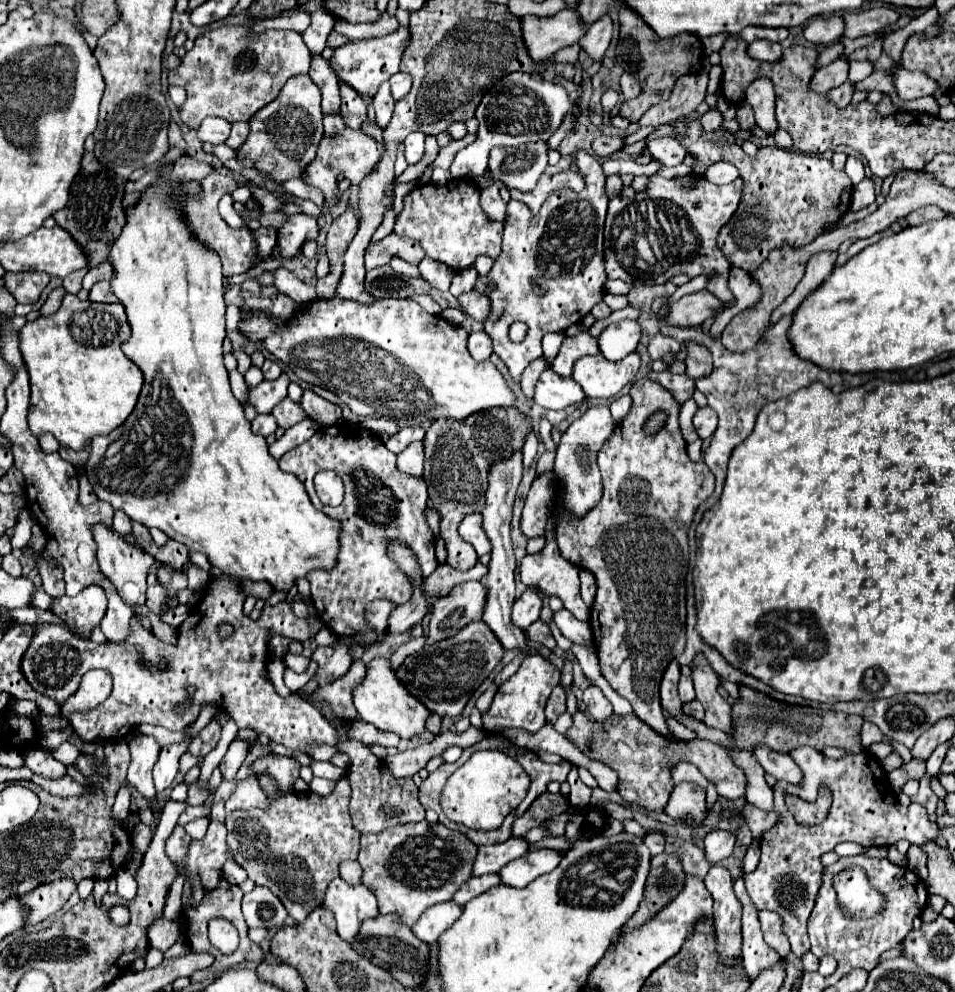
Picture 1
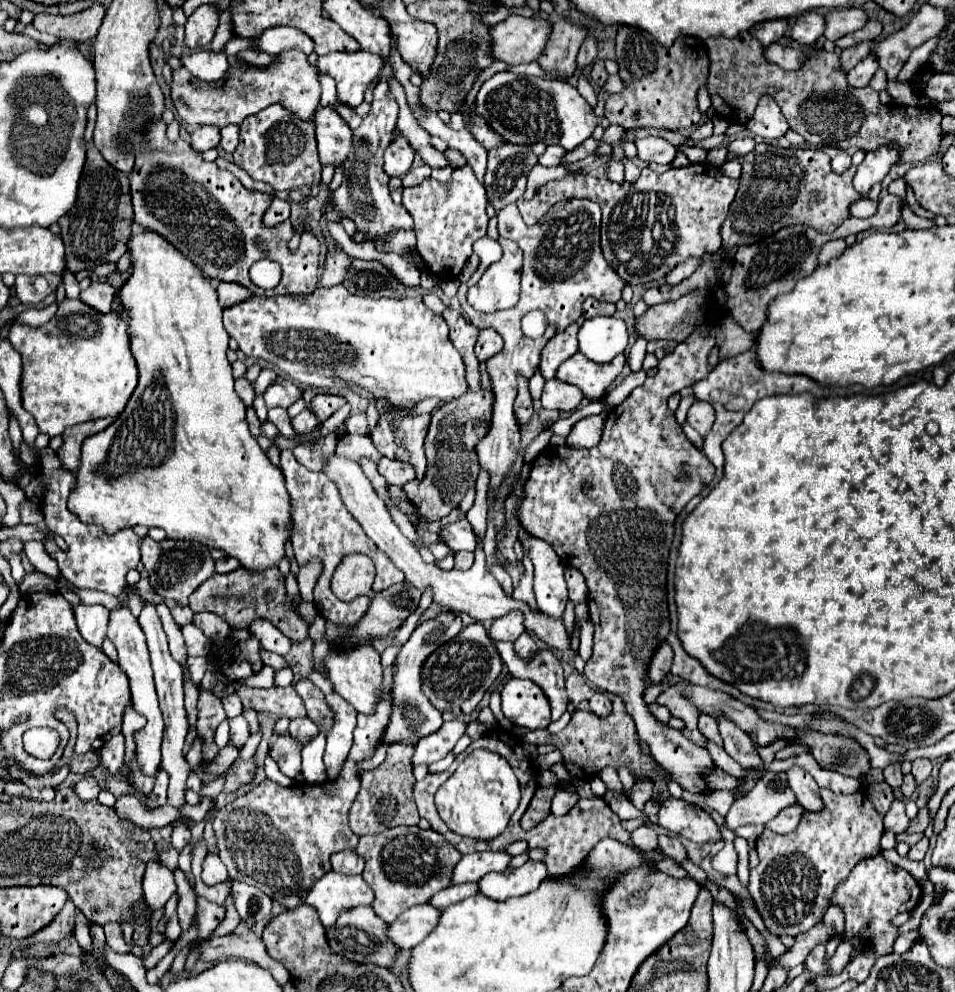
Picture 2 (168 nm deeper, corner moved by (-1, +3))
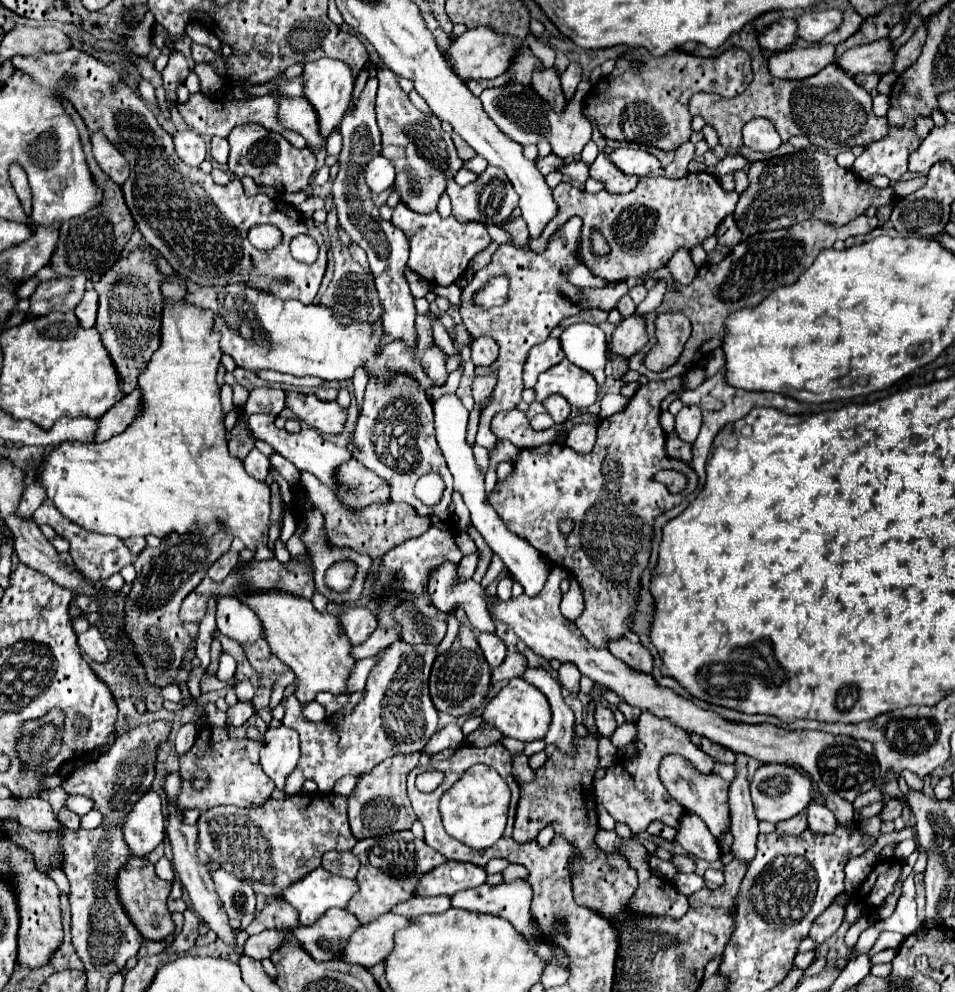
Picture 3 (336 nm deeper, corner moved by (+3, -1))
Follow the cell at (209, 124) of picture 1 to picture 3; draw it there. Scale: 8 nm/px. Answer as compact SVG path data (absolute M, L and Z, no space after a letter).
M194 130L178 132L176 138L174 138L174 144L176 144L176 152L178 152L180 160L184 160L184 164L200 166L204 162L204 158L206 158L206 142Z

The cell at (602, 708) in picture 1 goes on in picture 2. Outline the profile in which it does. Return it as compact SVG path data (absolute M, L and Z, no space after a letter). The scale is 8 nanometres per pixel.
M596 692L592 698L590 698L590 712L594 712L596 716L608 716L612 712L612 702L610 702L610 696L604 694L604 692Z

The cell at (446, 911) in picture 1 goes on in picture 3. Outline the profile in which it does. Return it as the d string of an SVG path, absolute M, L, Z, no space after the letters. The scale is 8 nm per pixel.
M390 912L376 918L370 924L360 926L348 940L348 946L344 950L344 960L362 964L366 968L384 962L388 958L388 952L392 950L396 932L400 928L406 928L410 920L412 918Z

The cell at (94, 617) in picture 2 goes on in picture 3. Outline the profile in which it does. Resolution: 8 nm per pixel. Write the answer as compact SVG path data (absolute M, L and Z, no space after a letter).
M90 624L90 628L86 632L78 634L78 644L90 660L104 662L108 658L108 648L106 648L102 632L96 624Z

